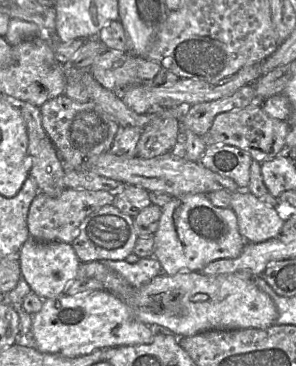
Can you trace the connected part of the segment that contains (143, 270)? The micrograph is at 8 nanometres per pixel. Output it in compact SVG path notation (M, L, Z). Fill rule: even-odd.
M155 257L141 258L135 264L130 264L125 260L102 262L125 278L134 288L140 288L164 273L160 262Z

